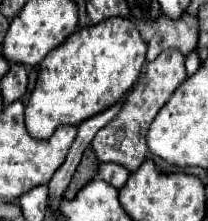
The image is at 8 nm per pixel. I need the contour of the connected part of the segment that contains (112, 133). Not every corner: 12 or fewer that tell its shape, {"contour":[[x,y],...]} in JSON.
{"contour":[[163,50],[97,132],[101,162],[135,172],[147,130],[187,78],[185,56]]}

